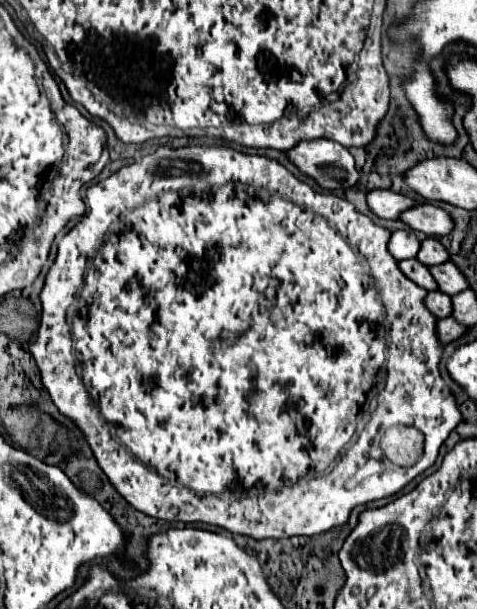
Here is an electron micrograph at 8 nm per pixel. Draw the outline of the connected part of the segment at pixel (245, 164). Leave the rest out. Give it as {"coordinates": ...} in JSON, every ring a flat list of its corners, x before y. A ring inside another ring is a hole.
{"coordinates":[[185,146,177,150,159,148,153,154,143,156,139,162,123,166,109,178,89,186,85,190,85,206,87,210,83,218,63,236,57,246,53,276,49,276,49,272,45,276,45,286,41,290,39,330,35,342,29,344,29,354,33,356,41,382,57,410,81,430,99,468,105,472,113,488,135,510,167,522,205,522,255,540,315,536,331,530,333,526,345,524,355,506,397,494,435,462,441,444,461,422,461,412,455,396,439,374,443,346,437,338,437,318,423,302,427,290,407,280,407,276,399,270,397,260,387,250,387,242,391,238,387,228,373,224,371,218,357,212,355,206,345,198,315,192,311,186,297,180,277,160,269,160,267,156,247,156,227,146],[369,258,377,258,377,288,369,278],[75,294,79,296,77,306,73,302],[375,380,383,380,383,383,375,387],[371,388,377,391,379,404,373,413,368,414,363,404,368,401,367,392],[395,424,411,424,425,436,425,454,409,468,393,464,379,448,379,438,389,426],[287,446,297,446,299,454,287,456]]}

